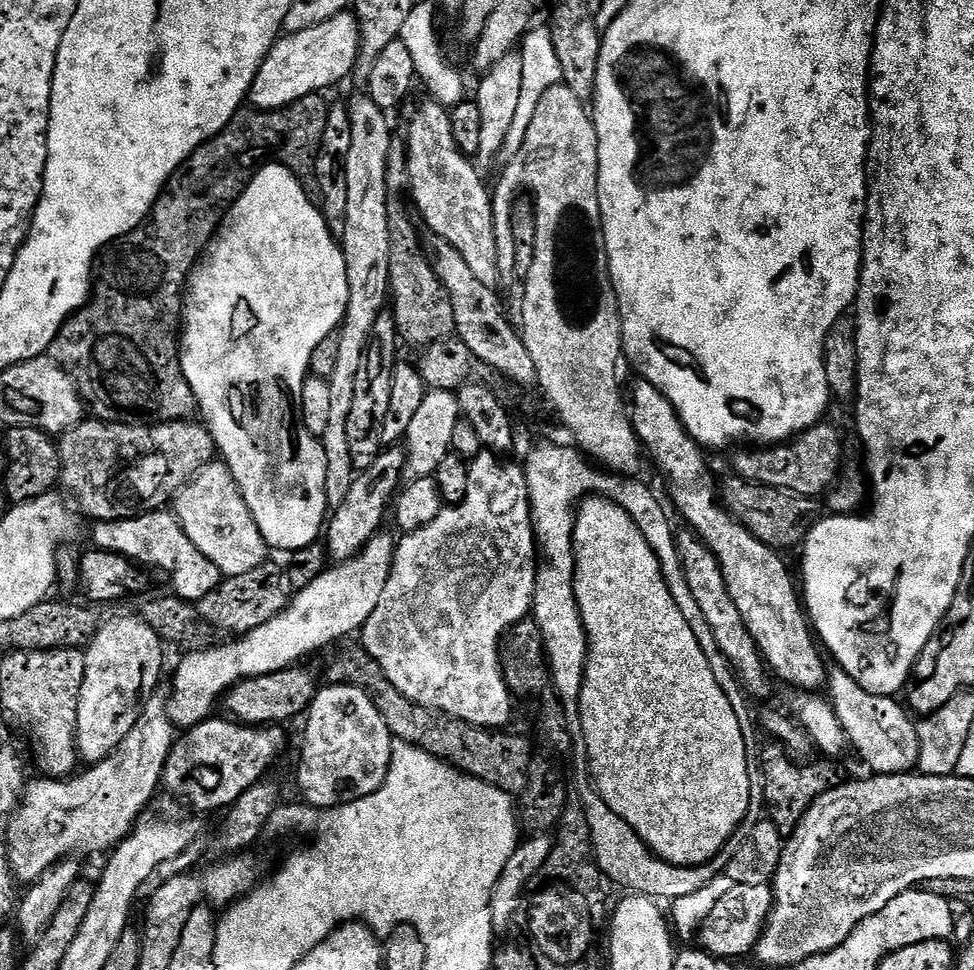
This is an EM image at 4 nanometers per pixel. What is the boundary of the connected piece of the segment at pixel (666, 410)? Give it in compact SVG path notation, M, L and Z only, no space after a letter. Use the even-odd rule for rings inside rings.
M640 378L632 388L632 398L630 394L630 419L633 430L637 438L643 445L643 451L656 459L656 464L668 475L668 480L672 483L672 500L676 503L676 508L688 519L687 527L695 532L708 549L720 560L722 574L726 578L726 586L730 590L730 598L734 598L734 606L738 606L754 642L760 647L765 664L777 677L780 676L788 684L794 684L800 688L798 690L820 690L825 687L829 669L824 668L824 660L820 657L822 653L821 645L814 635L814 629L806 615L805 605L802 603L801 593L792 585L792 576L788 573L788 568L784 565L784 560L779 551L770 546L766 546L746 526L742 526L728 513L728 509L717 503L718 484L708 473L708 460L705 449L686 430L686 426L680 421L680 416L676 413L676 407L654 386L650 381Z

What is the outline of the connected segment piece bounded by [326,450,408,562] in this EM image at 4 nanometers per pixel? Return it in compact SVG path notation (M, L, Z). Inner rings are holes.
M383 450L373 459L368 468L363 469L352 481L345 501L327 517L326 552L333 561L352 560L381 531L384 515L389 515L394 497L402 488L402 473L408 461L407 451Z

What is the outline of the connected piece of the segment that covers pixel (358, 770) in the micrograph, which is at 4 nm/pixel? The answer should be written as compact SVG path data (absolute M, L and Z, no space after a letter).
M328 684L316 693L306 713L308 725L304 728L304 745L300 748L300 769L296 780L300 783L303 803L317 809L338 808L351 800L374 794L386 782L392 761L394 737L386 726L384 716L376 703L355 684Z

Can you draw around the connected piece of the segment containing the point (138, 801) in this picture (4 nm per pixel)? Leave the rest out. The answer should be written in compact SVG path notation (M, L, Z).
M157 694L145 700L144 709L140 712L140 721L136 723L134 730L130 730L130 734L126 734L126 738L116 747L116 751L84 770L88 772L81 771L68 779L40 778L44 780L36 780L33 784L31 781L8 830L8 857L17 881L35 882L55 864L75 857L75 852L107 853L115 849L116 845L132 833L132 829L145 815L144 807L151 802L152 795L158 790L161 791L164 767L177 739L178 729L168 713L168 696Z

